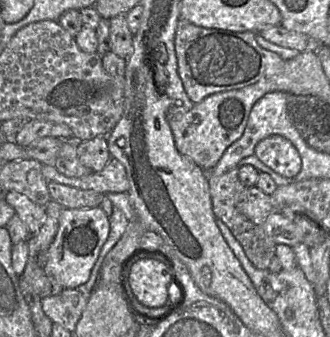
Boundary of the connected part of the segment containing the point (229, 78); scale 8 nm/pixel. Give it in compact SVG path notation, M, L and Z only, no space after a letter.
M179 19L175 34L178 73L194 104L214 93L241 89L282 72L285 60L262 48L255 39L256 34L204 28Z

